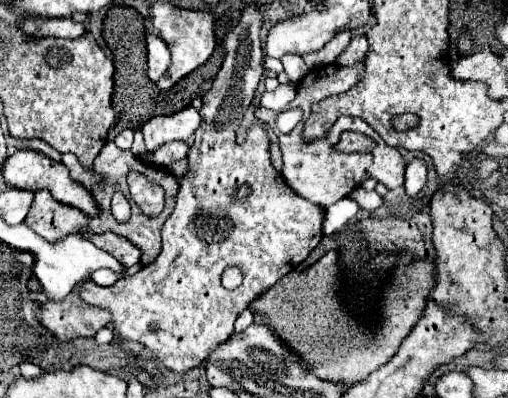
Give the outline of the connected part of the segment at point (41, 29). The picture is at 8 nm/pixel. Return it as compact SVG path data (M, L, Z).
M29 19L21 25L21 31L29 37L63 37L75 39L85 33L83 23L75 23L73 19Z

